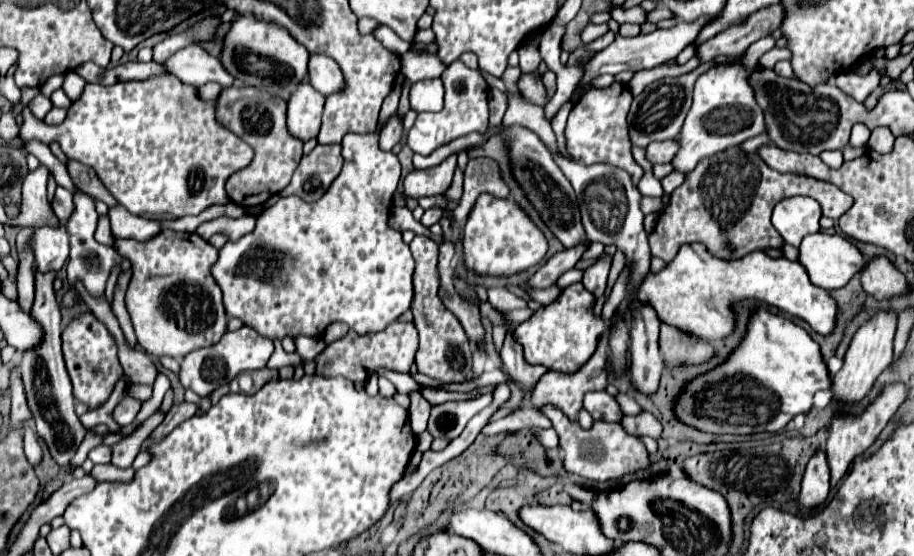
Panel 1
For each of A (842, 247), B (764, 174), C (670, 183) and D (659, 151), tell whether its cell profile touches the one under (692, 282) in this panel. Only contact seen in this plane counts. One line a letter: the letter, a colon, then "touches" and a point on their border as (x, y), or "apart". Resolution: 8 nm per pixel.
A: touches (810, 279)
B: touches (713, 255)
C: apart
D: apart

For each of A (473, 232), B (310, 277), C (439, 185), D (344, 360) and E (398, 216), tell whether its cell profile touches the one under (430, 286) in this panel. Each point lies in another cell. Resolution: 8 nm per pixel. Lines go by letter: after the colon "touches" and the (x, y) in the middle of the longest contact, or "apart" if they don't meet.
A: apart
B: touches (412, 275)
C: apart
D: touches (418, 340)
E: touches (430, 237)

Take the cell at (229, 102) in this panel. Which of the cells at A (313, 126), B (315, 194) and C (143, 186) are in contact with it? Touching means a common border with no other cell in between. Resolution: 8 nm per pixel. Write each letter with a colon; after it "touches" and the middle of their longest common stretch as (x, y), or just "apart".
A: touches (287, 128)
B: touches (292, 175)
C: touches (238, 138)

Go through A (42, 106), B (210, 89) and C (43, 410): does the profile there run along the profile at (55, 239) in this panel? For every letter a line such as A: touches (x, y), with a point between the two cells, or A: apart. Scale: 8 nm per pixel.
A: apart
B: apart
C: touches (45, 272)

